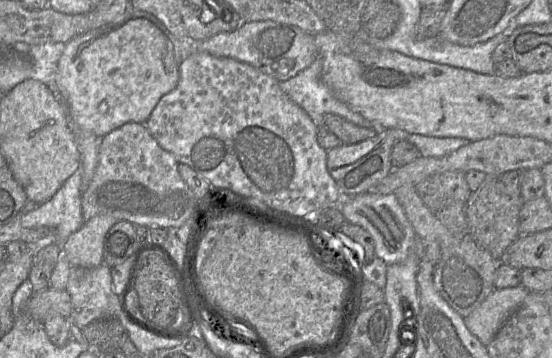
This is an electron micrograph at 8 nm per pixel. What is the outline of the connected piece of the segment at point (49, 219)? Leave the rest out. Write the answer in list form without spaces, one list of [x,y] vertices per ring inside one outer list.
[[[83,166],[65,181],[56,194],[43,204],[29,201],[20,213],[20,225],[26,229],[47,227],[52,229],[54,240],[64,242],[83,224],[81,209]]]

